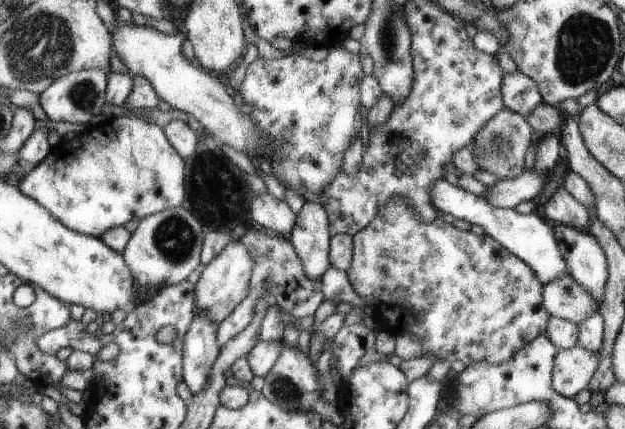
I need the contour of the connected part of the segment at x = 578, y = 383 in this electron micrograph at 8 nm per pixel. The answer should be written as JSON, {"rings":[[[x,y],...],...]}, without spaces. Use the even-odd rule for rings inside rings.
{"rings":[[[583,347],[559,349],[551,374],[552,387],[565,398],[573,399],[580,390],[587,389],[599,362],[598,352],[591,352]]]}

